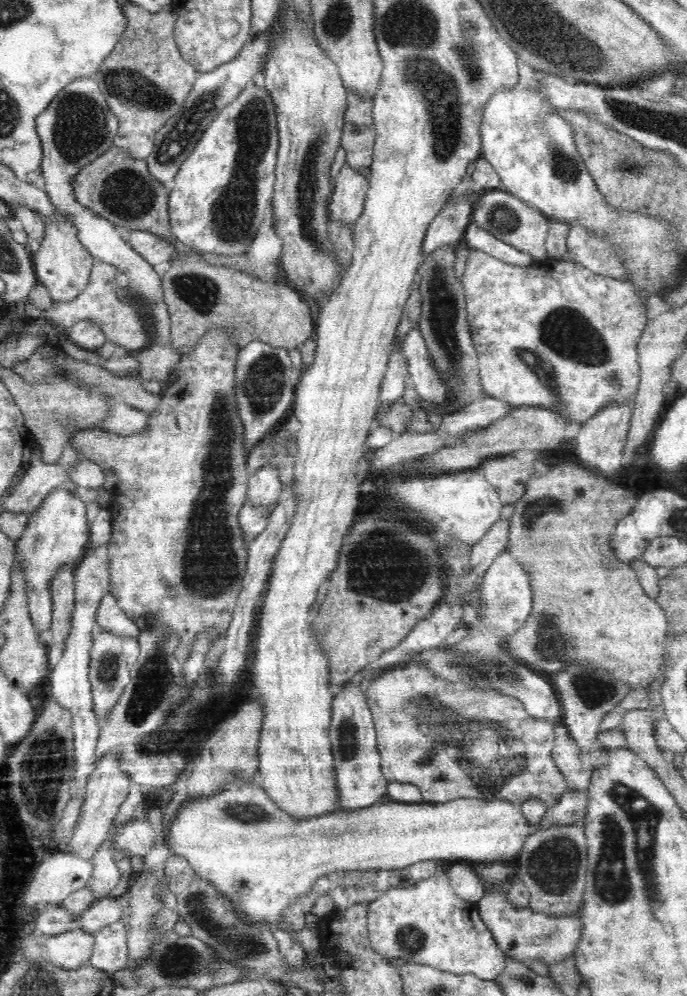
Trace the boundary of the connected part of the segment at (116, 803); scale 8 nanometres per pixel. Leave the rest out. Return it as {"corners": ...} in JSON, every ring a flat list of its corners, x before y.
{"corners":[[116,747,104,753,104,758,97,761,96,769,89,776,85,785,85,799,83,800,82,816,75,825,71,836,65,842,63,851,67,854,79,856,84,860,91,860,102,842,108,838,111,824,114,822,122,802,126,800,131,788,131,781,126,771,120,769,121,753,124,747]]}

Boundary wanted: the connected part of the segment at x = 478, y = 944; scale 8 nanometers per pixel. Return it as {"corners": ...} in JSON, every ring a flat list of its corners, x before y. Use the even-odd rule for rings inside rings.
{"corners":[[440,869,425,879,414,886,390,888,388,892,369,903,367,927,372,948,391,962,420,963,452,974,473,974,482,980,496,980,506,968,506,955,481,919,477,903,462,900,455,894,447,871]]}

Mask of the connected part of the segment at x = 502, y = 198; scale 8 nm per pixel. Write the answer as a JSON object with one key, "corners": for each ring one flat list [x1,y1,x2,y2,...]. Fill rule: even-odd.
{"corners":[[502,188,486,190,479,196,473,204,471,220,486,232,492,233,498,240,504,241,534,260,541,260,548,256,545,244,548,238,549,218,536,207,526,204]]}

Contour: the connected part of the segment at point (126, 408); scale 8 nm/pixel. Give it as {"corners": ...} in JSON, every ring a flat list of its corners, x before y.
{"corners":[[111,403,109,416,102,420,101,426,108,432,120,436,130,436,144,432,151,416,125,403]]}

